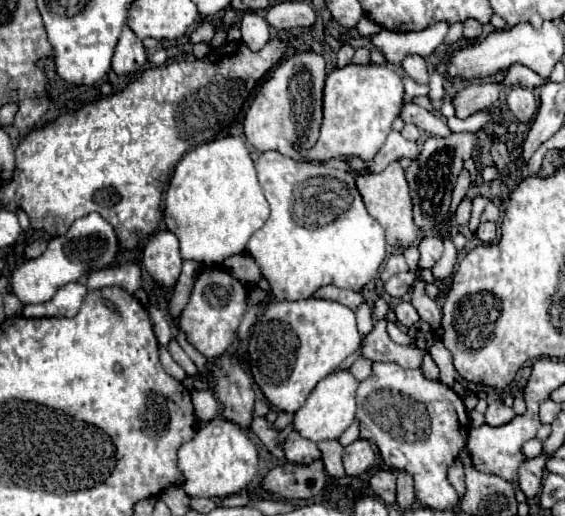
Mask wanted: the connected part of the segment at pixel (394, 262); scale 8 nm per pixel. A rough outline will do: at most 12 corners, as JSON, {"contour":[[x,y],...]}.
{"contour":[[391,255],[381,267],[379,279],[387,281],[399,271],[409,271],[403,255]]}

